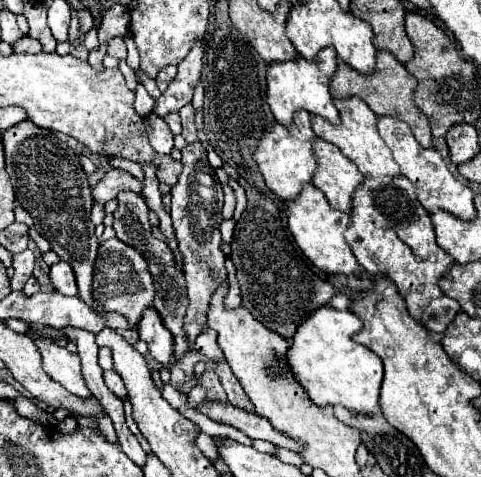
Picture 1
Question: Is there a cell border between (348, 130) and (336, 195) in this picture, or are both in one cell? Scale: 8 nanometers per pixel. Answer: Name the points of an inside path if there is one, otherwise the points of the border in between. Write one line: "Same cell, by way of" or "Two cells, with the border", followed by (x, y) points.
Two cells, with the border (316, 138), (324, 139), (337, 146), (341, 153), (345, 154), (345, 157), (348, 157), (357, 165), (357, 169), (364, 175), (364, 178)

